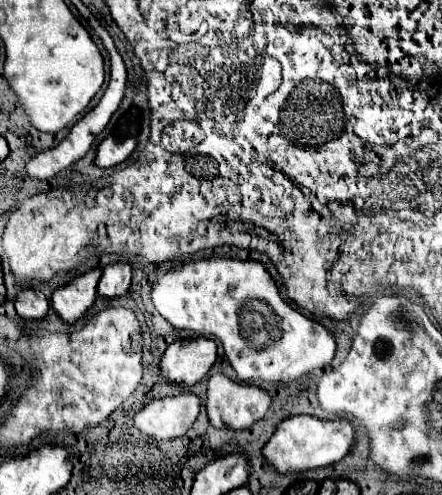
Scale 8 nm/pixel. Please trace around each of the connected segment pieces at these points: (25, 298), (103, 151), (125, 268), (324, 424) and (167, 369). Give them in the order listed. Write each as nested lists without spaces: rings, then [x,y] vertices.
[[[25,289],[17,295],[15,309],[21,319],[43,319],[49,311],[49,301],[41,291]]]
[[[107,137],[105,141],[101,141],[101,145],[97,147],[97,155],[95,155],[95,165],[97,167],[113,167],[113,165],[119,165],[123,163],[131,151],[135,149],[137,141],[135,139],[113,139],[113,137]]]
[[[117,263],[103,269],[97,293],[103,297],[119,297],[129,291],[129,285],[131,285],[131,265]]]
[[[295,415],[277,425],[275,433],[263,447],[263,457],[269,467],[285,475],[333,465],[347,455],[351,445],[353,445],[353,429],[347,421],[343,419],[321,421],[311,415]]]
[[[193,339],[193,341],[175,341],[167,347],[159,361],[161,375],[169,383],[181,387],[191,387],[199,383],[211,369],[217,359],[217,345],[213,339]]]

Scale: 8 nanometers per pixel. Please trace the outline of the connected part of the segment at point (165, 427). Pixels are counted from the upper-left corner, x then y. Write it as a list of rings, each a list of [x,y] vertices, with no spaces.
[[[189,391],[177,397],[155,399],[135,413],[133,427],[157,441],[171,441],[191,429],[199,415],[199,407],[199,397]]]

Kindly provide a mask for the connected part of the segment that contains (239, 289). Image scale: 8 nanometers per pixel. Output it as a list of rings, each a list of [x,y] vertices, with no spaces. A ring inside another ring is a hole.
[[[199,259],[187,265],[181,265],[173,271],[167,271],[159,277],[151,291],[153,303],[157,311],[175,327],[197,331],[205,337],[215,337],[223,345],[223,353],[229,365],[235,369],[239,381],[271,381],[271,383],[291,383],[299,377],[311,373],[317,367],[325,367],[331,363],[335,355],[335,339],[333,335],[319,325],[317,321],[301,315],[293,307],[289,307],[269,277],[265,267],[257,261],[237,261],[237,259]]]

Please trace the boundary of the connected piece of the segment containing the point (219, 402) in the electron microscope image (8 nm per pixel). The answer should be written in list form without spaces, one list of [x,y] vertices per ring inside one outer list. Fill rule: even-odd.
[[[215,373],[209,377],[209,385],[207,385],[207,403],[205,403],[205,409],[207,409],[207,417],[209,417],[209,423],[213,427],[229,427],[229,429],[249,429],[255,421],[259,421],[265,413],[267,413],[267,407],[271,403],[271,397],[255,387],[255,385],[241,385],[241,383],[233,383],[231,379],[227,379],[225,375],[221,373]]]

